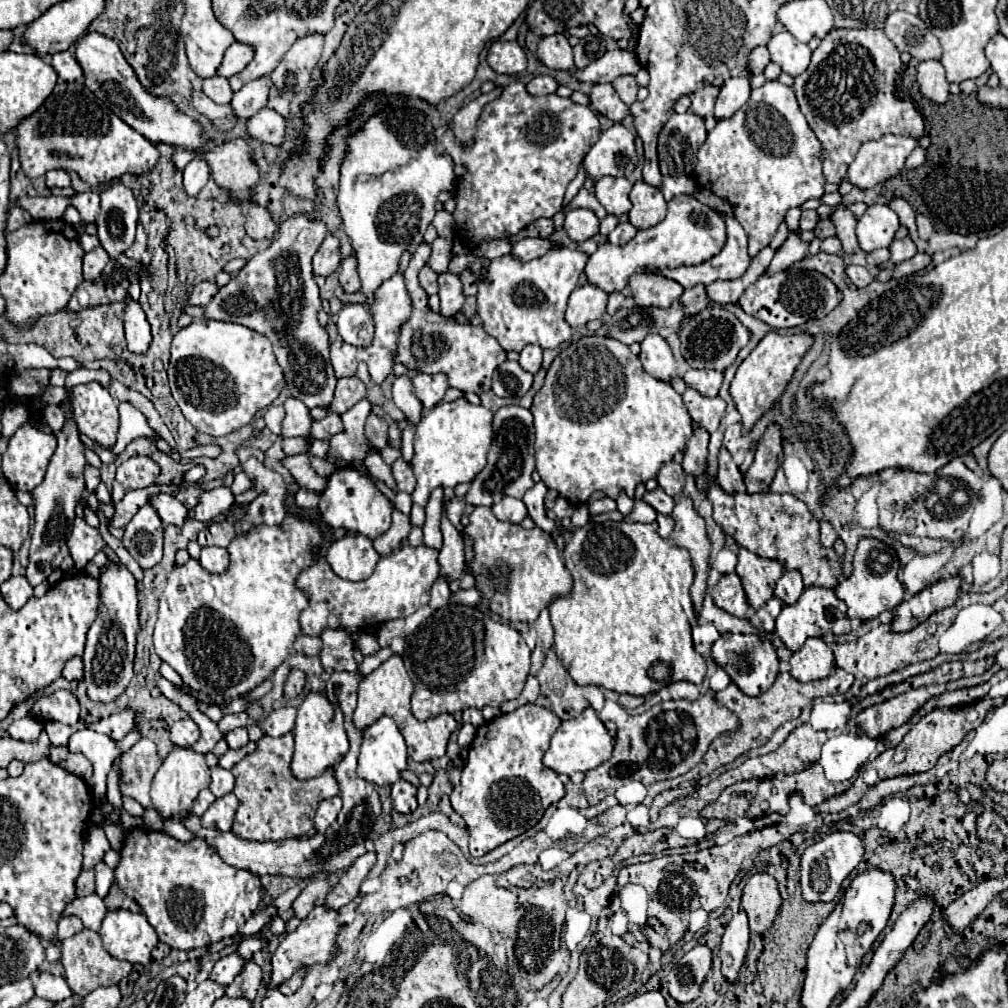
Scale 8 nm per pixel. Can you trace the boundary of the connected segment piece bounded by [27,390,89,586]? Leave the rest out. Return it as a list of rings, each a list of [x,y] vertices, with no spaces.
[[[67,390],[67,398],[61,402],[61,408],[65,412],[65,424],[57,432],[57,450],[49,460],[47,474],[39,486],[31,490],[33,506],[35,506],[35,528],[31,536],[31,550],[29,550],[29,566],[27,566],[27,578],[33,586],[41,584],[53,570],[51,560],[59,552],[61,544],[69,538],[73,530],[73,520],[75,520],[75,506],[79,504],[83,490],[85,490],[85,468],[89,466],[85,458],[85,444],[79,436],[77,424],[71,414],[71,390]]]

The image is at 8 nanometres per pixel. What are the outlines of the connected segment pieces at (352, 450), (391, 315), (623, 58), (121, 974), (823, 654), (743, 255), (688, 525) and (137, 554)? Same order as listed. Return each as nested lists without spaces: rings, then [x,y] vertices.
[[[361,400],[341,414],[343,430],[329,440],[329,452],[325,456],[327,462],[365,460],[371,452],[375,452],[375,448],[363,434],[363,424],[369,412],[371,412],[371,404],[367,400]]]
[[[397,272],[395,276],[391,276],[389,280],[385,280],[377,290],[375,290],[375,302],[371,308],[371,316],[375,322],[375,338],[373,344],[367,348],[367,366],[369,366],[369,374],[373,378],[375,384],[381,384],[393,370],[395,364],[395,352],[397,352],[397,340],[399,340],[399,328],[409,320],[413,310],[409,292],[405,288],[405,280],[403,274]]]
[[[613,50],[605,52],[601,58],[591,62],[585,68],[575,68],[571,70],[573,78],[577,82],[591,82],[591,84],[603,84],[603,82],[613,82],[617,76],[623,74],[637,74],[641,64],[637,64],[637,56],[631,50]]]
[[[83,928],[81,932],[77,932],[71,938],[65,938],[61,942],[61,954],[63,954],[61,962],[65,968],[67,984],[75,994],[81,994],[81,996],[93,992],[99,986],[105,986],[105,984],[119,984],[131,972],[131,964],[109,956],[109,952],[101,944],[101,936],[93,930],[87,930],[87,928]]]
[[[821,638],[805,640],[803,648],[791,656],[791,676],[799,682],[827,678],[835,668],[833,650]]]
[[[725,216],[725,222],[727,222],[727,242],[717,256],[699,266],[681,266],[675,270],[663,268],[657,272],[677,280],[683,288],[693,288],[697,284],[711,284],[715,280],[739,278],[751,264],[751,256],[747,254],[747,234],[735,218]]]
[[[685,496],[677,498],[675,510],[671,516],[675,520],[675,530],[669,538],[673,544],[685,546],[693,560],[695,580],[691,586],[691,600],[693,600],[695,612],[699,614],[701,606],[703,606],[703,594],[707,588],[709,554],[711,554],[711,542],[707,538],[705,520],[701,520],[701,516],[697,516],[693,504],[689,504],[689,500],[685,500]]]
[[[143,506],[125,526],[123,546],[141,568],[153,568],[163,554],[163,522],[153,506]]]

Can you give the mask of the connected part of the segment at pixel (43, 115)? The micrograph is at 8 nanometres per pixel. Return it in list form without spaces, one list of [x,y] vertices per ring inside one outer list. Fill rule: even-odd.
[[[59,80],[51,96],[31,116],[23,118],[15,130],[19,162],[27,178],[39,178],[49,170],[65,170],[77,172],[83,182],[97,188],[127,172],[145,176],[159,160],[157,146],[117,118],[81,82]]]

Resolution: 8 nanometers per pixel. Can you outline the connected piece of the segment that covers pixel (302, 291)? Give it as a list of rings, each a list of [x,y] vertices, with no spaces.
[[[295,214],[287,218],[279,226],[271,246],[249,258],[239,274],[235,274],[227,286],[219,288],[219,292],[203,308],[205,318],[209,320],[243,324],[269,336],[277,362],[285,372],[291,396],[297,396],[309,408],[329,404],[337,384],[333,366],[329,364],[329,336],[317,322],[317,312],[321,308],[319,288],[309,268],[311,258],[327,232],[327,224],[313,220],[309,214]]]

